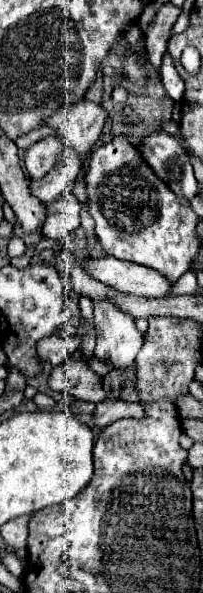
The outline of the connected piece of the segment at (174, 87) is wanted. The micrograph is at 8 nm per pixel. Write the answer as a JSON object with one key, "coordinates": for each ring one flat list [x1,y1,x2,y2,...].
{"coordinates":[[165,55,165,59,163,59,161,73,163,73,163,87,165,87,167,95,169,95,175,103,179,103,179,101,183,99,185,87,183,87,183,79,179,77,179,73,177,73,173,61,169,59,169,55]]}

